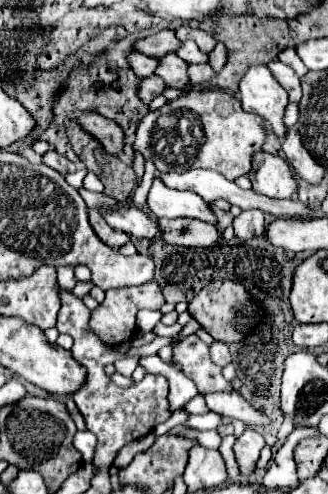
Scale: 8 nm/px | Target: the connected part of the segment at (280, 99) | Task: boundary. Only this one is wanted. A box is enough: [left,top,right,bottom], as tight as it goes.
[240,65,288,141]

